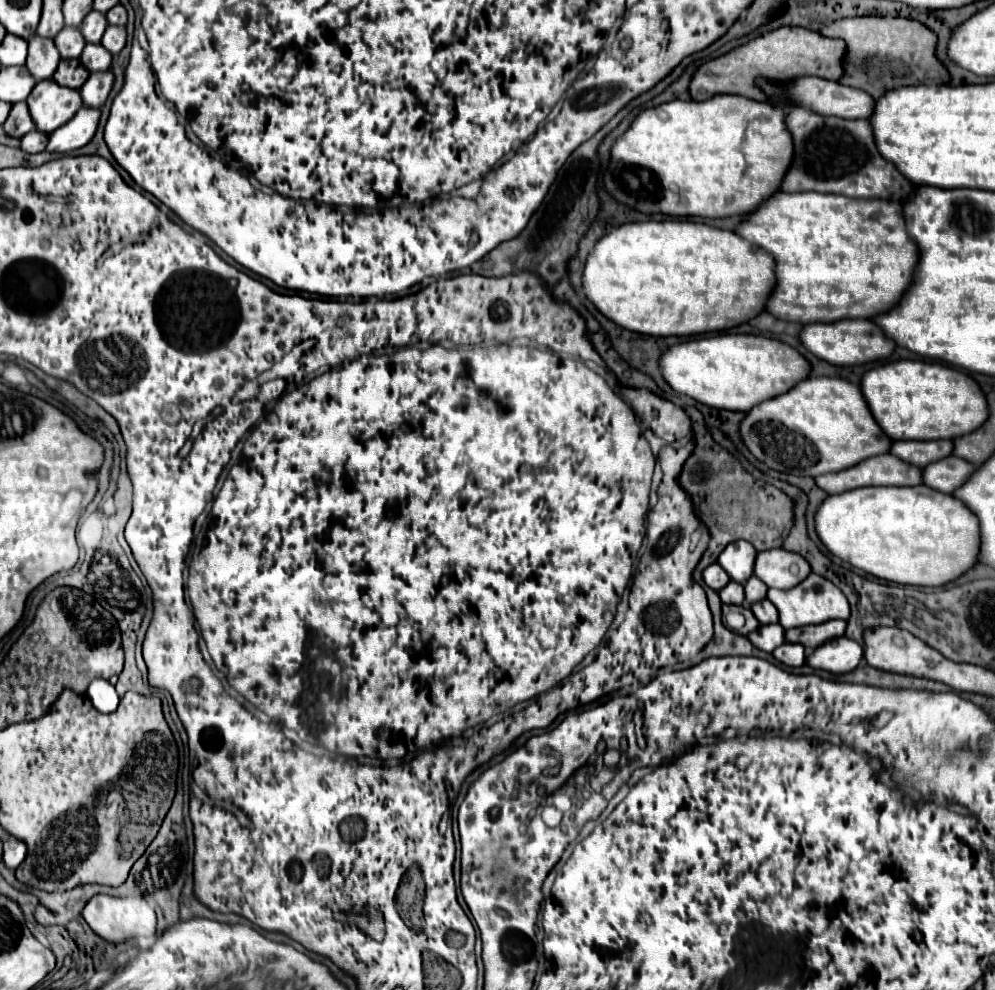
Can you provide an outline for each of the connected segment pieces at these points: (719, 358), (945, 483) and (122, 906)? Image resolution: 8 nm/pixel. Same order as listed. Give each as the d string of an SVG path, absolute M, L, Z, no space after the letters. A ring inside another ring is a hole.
M718 334L672 346L660 360L666 382L706 406L746 412L766 398L786 394L810 376L810 362L792 346L754 334Z
M948 456L924 468L924 482L934 490L952 494L954 490L958 490L958 486L962 486L962 482L966 482L970 470L974 470L974 464L958 456Z
M98 894L86 904L82 918L94 930L96 936L100 936L102 940L112 942L112 944L122 944L122 942L128 942L128 940L138 938L138 936L152 938L156 934L156 914L144 896L112 898L106 894Z

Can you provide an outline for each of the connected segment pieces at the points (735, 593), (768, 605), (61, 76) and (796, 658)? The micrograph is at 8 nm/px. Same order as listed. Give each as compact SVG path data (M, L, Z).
M732 580L726 588L720 590L720 598L724 604L744 604L744 586Z
M764 598L762 602L754 602L754 606L750 606L750 610L754 612L754 616L758 618L760 624L778 622L778 610L774 608L774 604L768 598Z
M78 58L62 60L62 62L58 64L58 70L54 72L54 80L56 80L60 86L74 88L74 90L78 90L78 88L82 86L82 82L86 82L88 76L90 76L90 72L78 62Z
M784 642L782 646L778 646L778 650L772 652L774 658L786 666L802 666L806 662L806 650L802 644L790 644Z

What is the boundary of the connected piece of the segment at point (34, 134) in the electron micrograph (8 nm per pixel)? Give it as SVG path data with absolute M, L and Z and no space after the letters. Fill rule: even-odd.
M32 130L22 138L22 150L30 154L42 152L46 150L46 142L48 142L48 134L38 134L38 130Z

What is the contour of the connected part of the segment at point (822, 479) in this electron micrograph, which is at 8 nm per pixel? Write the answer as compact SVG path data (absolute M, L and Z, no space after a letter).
M882 454L868 458L848 470L836 474L824 474L816 478L816 484L828 494L842 494L846 490L864 486L918 486L922 482L922 468L910 466L894 454Z

